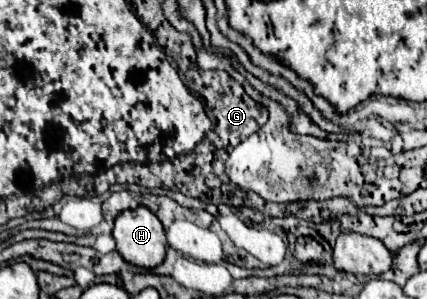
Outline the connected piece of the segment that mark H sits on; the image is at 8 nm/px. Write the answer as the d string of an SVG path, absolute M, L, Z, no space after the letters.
M146 206L124 210L114 220L116 250L134 266L156 268L164 260L166 232L158 216Z

